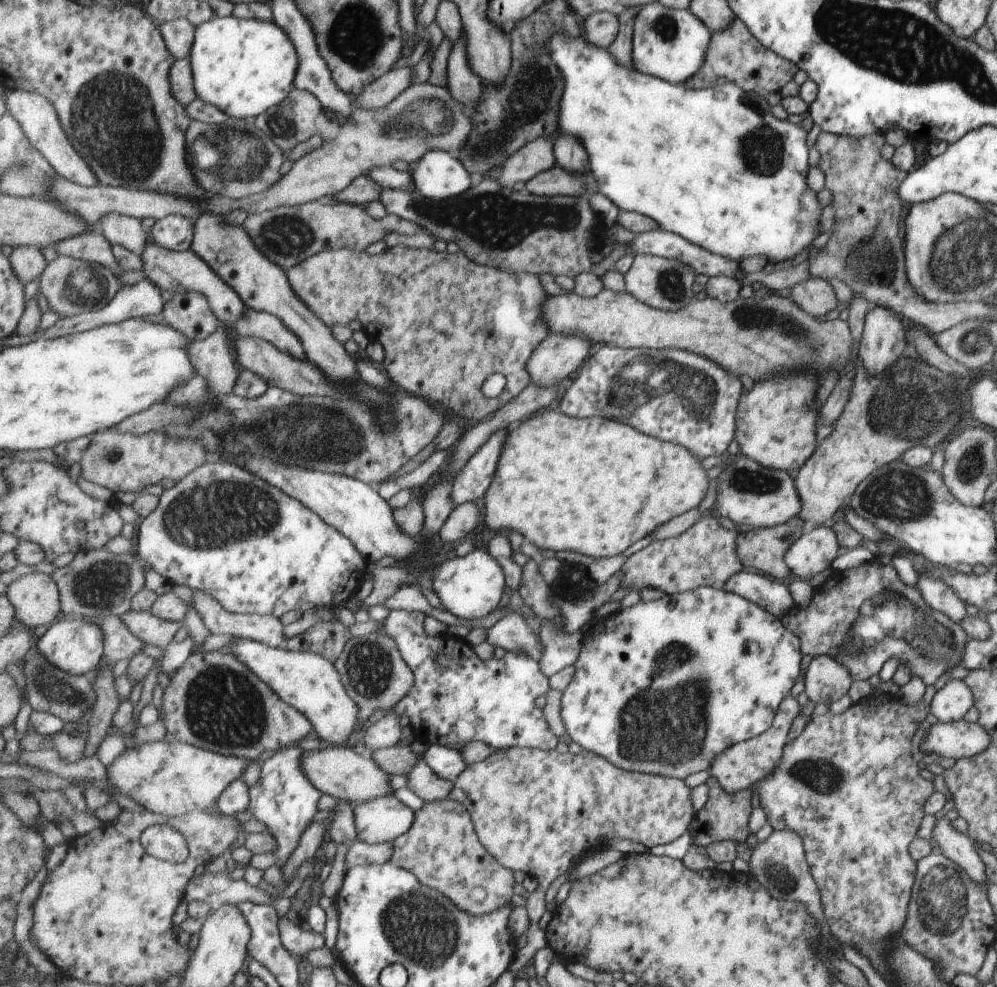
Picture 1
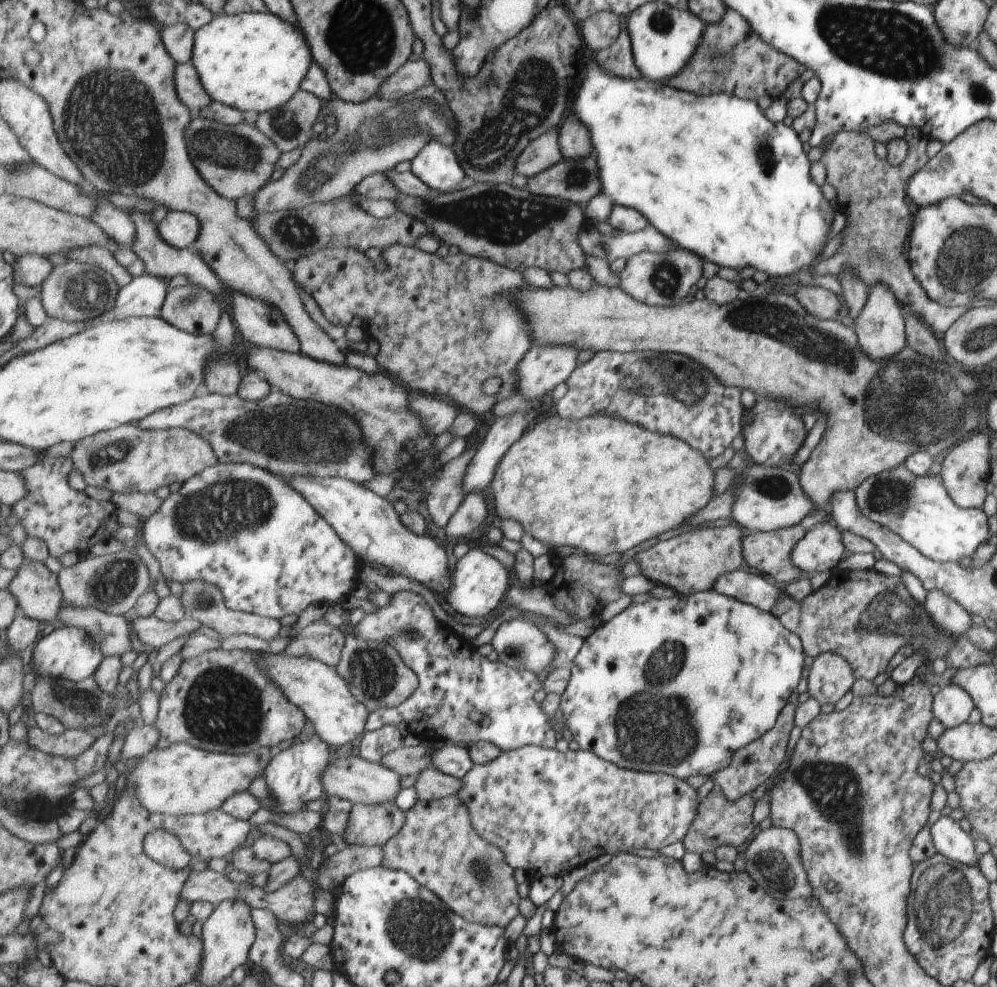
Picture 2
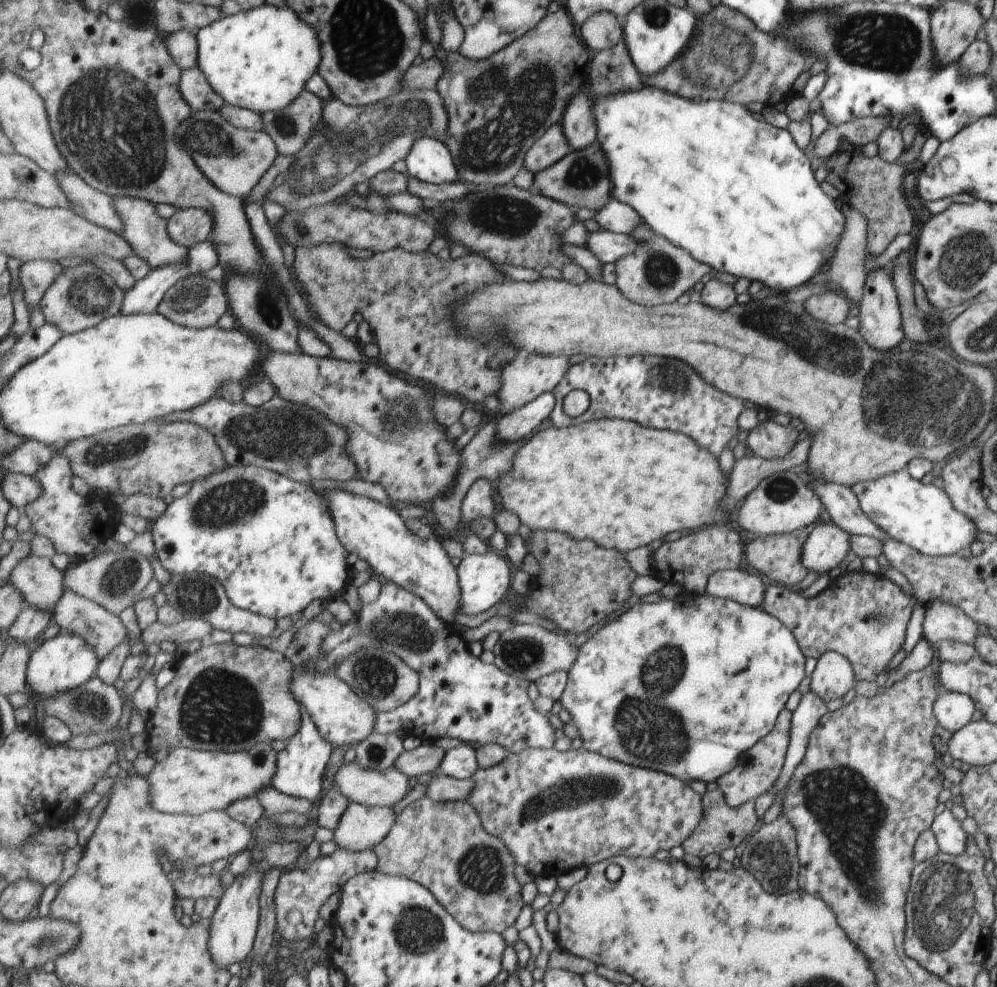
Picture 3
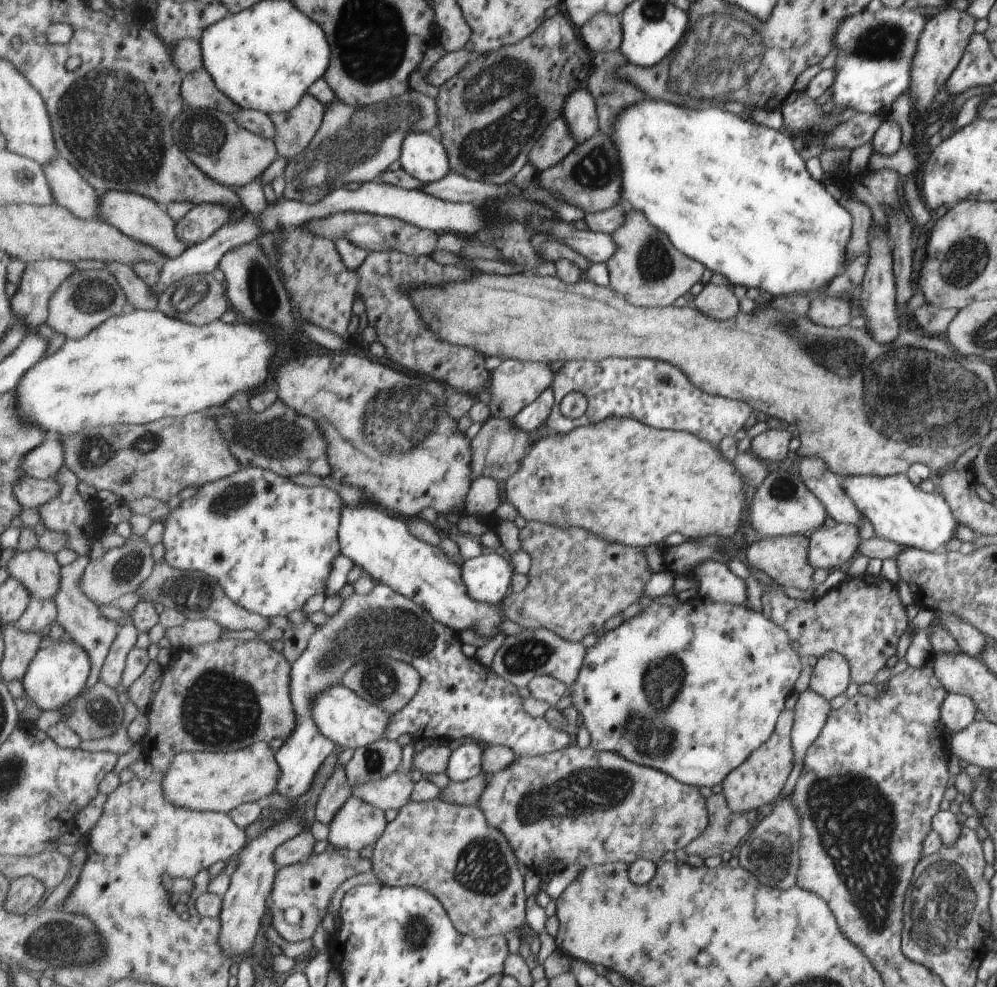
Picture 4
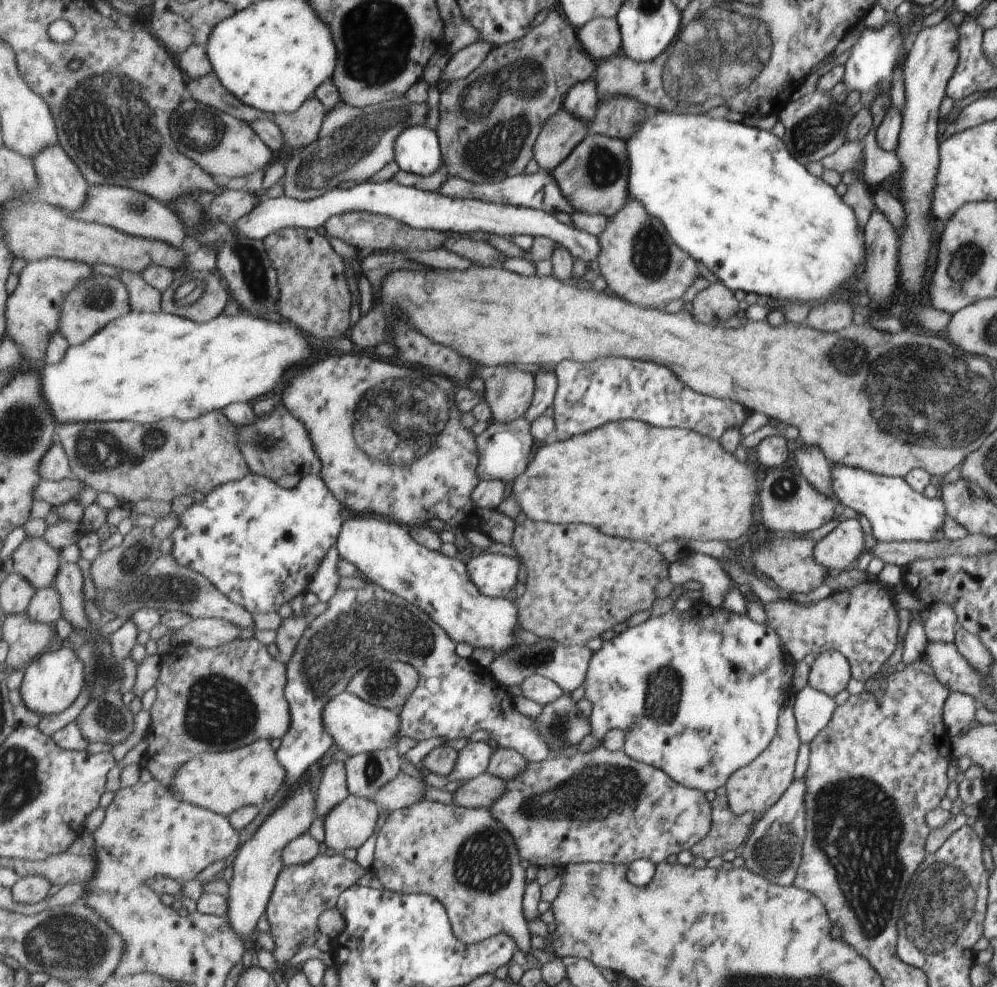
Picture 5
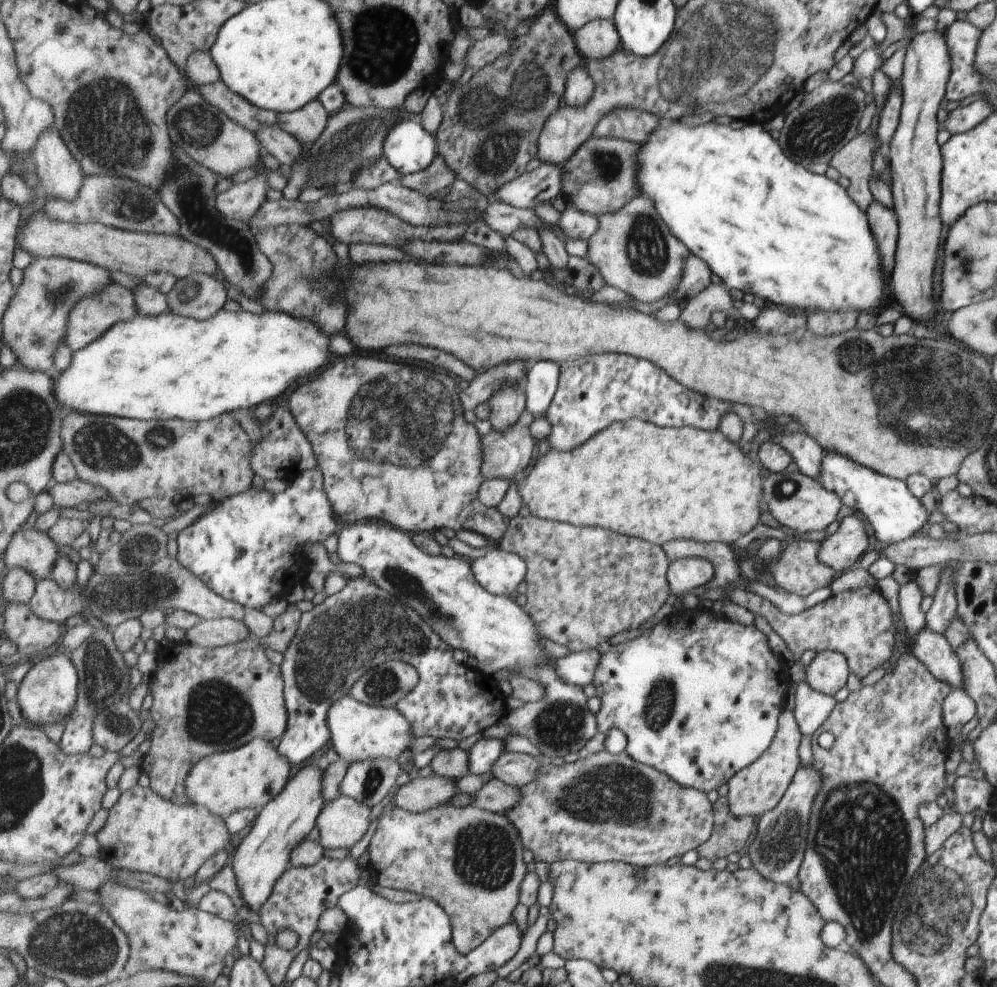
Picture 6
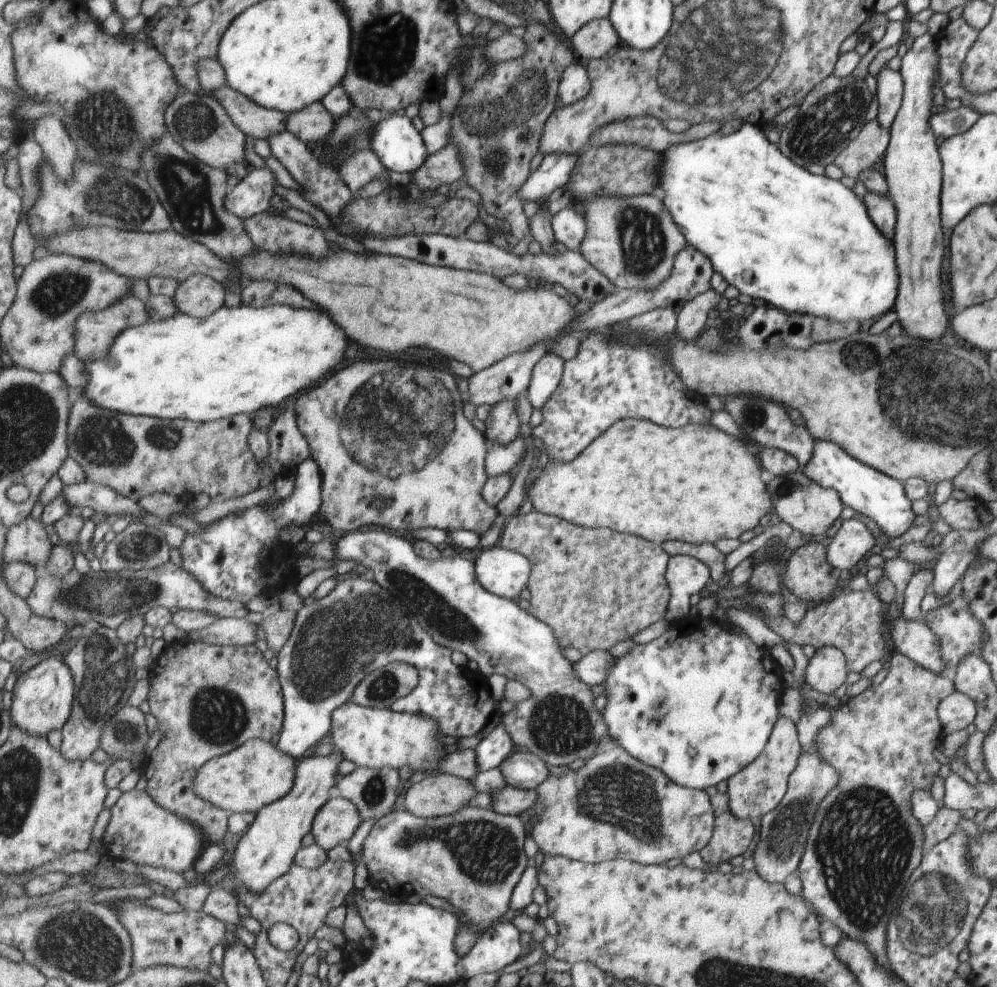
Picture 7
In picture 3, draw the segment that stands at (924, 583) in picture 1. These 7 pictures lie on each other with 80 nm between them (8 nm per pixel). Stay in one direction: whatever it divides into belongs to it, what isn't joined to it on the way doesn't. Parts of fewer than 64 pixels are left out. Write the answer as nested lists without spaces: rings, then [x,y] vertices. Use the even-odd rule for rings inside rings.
[[[934,601],[924,611],[922,637],[933,647],[938,640],[951,639],[973,646],[980,627],[962,610]]]

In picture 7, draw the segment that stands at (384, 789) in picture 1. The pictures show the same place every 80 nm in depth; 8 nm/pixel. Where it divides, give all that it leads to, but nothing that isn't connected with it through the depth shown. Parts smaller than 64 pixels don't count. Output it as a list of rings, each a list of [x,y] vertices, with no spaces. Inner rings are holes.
[[[439,772],[409,786],[402,806],[418,817],[454,815],[469,807],[477,793],[473,782]]]

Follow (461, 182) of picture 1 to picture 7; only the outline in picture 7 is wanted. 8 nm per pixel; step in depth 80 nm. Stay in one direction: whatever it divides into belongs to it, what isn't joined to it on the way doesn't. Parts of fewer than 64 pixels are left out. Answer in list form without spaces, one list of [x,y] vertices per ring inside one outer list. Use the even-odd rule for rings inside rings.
[[[404,115],[375,123],[369,149],[389,171],[409,172],[412,175],[429,158],[421,131]]]

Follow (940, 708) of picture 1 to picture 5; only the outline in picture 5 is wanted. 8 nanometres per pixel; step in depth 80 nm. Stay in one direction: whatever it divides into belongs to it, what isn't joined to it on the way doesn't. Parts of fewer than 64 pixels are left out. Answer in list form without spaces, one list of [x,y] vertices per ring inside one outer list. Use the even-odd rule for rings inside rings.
[[[950,692],[943,707],[943,720],[952,737],[958,736],[974,723],[973,714],[978,705],[972,696]]]

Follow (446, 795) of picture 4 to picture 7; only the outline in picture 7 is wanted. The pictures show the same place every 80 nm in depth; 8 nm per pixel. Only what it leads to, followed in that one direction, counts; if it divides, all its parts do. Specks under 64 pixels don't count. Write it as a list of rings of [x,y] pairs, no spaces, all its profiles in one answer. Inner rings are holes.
[[[508,785],[503,790],[492,793],[493,810],[504,815],[519,817],[536,805],[535,789],[518,789]]]

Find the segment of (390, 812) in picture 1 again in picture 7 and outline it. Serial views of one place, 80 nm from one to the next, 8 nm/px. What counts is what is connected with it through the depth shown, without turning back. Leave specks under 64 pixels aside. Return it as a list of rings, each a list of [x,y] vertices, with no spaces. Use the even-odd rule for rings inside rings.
[[[335,795],[318,812],[311,834],[316,843],[326,851],[335,846],[346,845],[357,832],[362,816],[354,802]]]

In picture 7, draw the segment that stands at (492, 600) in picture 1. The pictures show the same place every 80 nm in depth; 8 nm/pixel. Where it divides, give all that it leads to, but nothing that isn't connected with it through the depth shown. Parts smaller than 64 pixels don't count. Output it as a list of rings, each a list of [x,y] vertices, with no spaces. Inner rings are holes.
[[[497,544],[475,554],[477,582],[500,597],[514,600],[525,588],[530,576],[531,564],[521,553]]]

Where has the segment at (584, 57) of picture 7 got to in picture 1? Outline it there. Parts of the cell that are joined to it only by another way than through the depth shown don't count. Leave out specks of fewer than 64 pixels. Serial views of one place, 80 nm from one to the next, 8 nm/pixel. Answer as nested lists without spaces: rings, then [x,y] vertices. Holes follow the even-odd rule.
[[[596,12],[586,16],[581,33],[585,40],[593,46],[606,49],[617,38],[617,20],[615,14],[610,12]]]

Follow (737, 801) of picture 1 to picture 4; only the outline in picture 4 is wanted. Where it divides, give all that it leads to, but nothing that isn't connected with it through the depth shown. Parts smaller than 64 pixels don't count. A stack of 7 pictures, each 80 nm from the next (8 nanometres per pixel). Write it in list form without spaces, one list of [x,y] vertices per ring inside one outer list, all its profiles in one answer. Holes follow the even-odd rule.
[[[722,793],[711,794],[705,804],[709,822],[704,831],[684,848],[687,855],[696,854],[702,859],[733,850],[739,840],[753,828],[757,818],[755,811],[733,812]]]

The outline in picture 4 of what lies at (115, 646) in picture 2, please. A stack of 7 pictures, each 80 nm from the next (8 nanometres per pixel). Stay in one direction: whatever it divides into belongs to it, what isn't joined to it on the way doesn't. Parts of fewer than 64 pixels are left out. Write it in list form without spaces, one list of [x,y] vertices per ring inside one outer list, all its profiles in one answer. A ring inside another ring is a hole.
[[[81,555],[72,563],[62,567],[62,584],[61,590],[56,596],[56,603],[58,604],[58,624],[63,626],[67,637],[72,638],[78,642],[89,654],[91,660],[91,674],[87,680],[87,686],[84,688],[86,692],[90,687],[97,684],[100,680],[100,673],[102,666],[105,664],[106,658],[110,653],[111,647],[117,638],[120,628],[115,624],[114,620],[107,620],[101,610],[97,608],[97,603],[91,600],[83,590],[82,578],[84,570],[90,563],[89,555]]]

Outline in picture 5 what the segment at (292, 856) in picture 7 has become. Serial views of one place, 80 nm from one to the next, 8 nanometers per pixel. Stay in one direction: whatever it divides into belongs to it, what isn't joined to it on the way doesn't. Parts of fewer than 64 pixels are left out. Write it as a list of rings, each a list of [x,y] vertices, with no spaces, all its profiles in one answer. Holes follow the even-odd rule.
[[[309,783],[299,785],[259,826],[255,834],[239,848],[229,877],[229,904],[227,918],[246,945],[254,945],[257,920],[266,914],[279,875],[286,866],[283,851],[295,839],[306,835],[318,816],[317,798]]]

